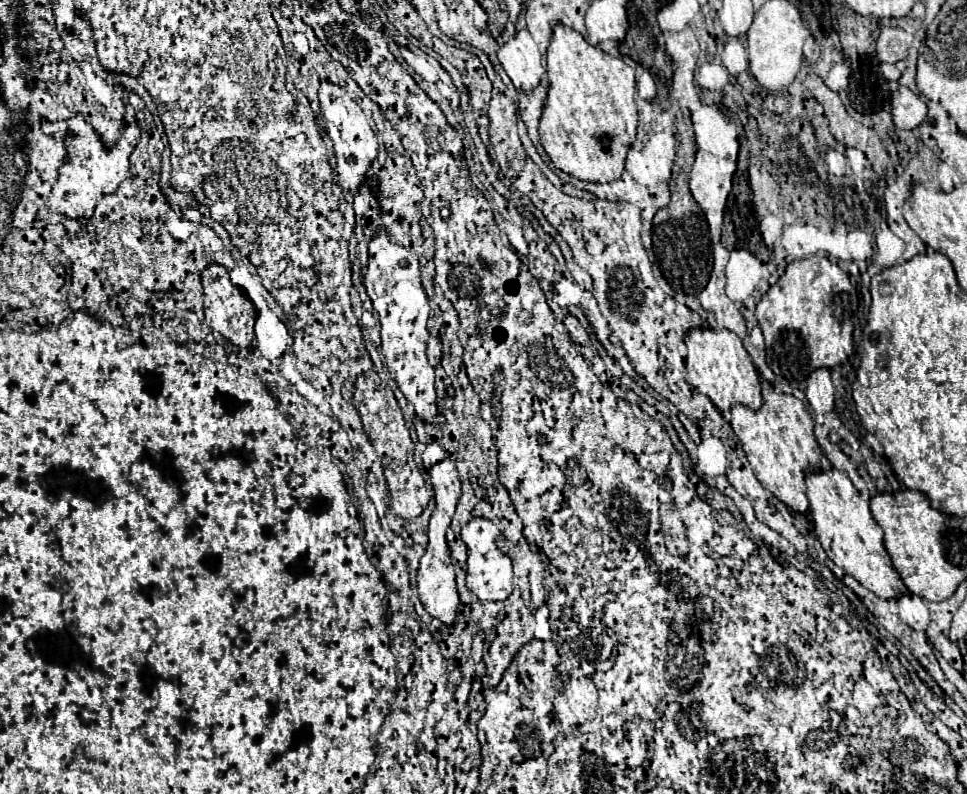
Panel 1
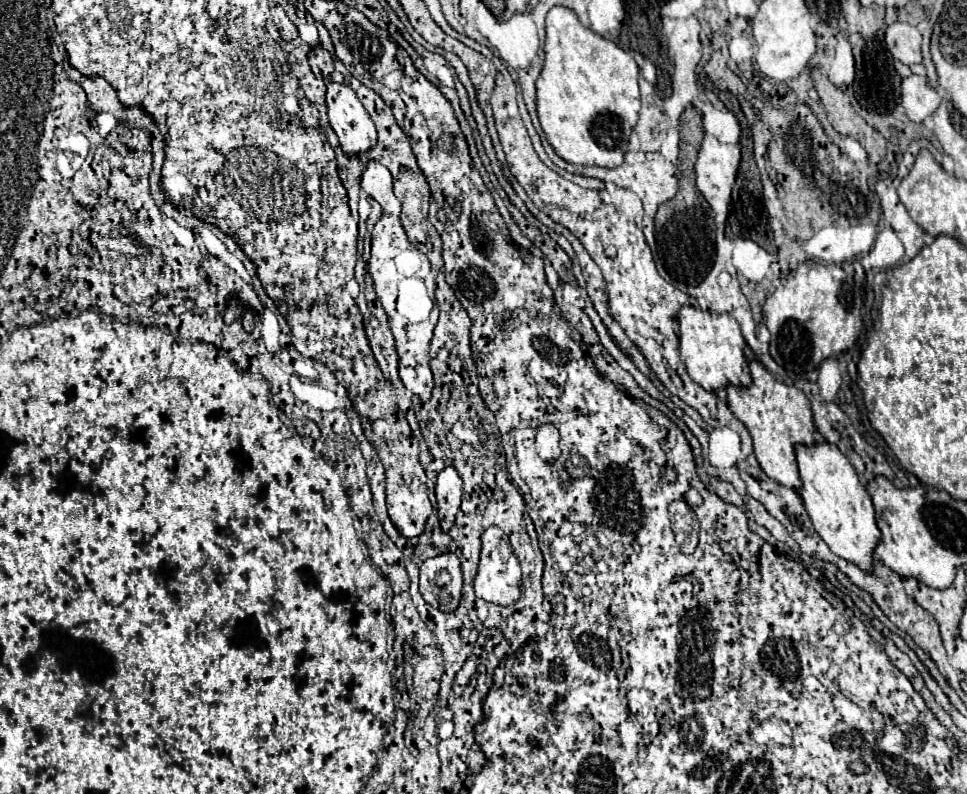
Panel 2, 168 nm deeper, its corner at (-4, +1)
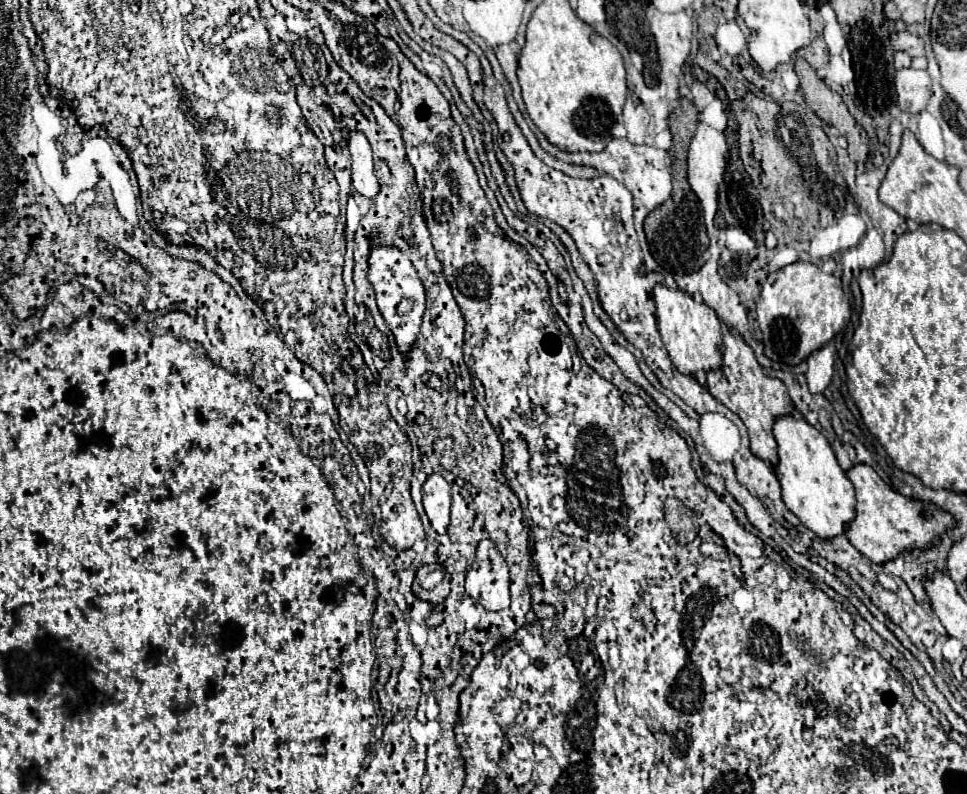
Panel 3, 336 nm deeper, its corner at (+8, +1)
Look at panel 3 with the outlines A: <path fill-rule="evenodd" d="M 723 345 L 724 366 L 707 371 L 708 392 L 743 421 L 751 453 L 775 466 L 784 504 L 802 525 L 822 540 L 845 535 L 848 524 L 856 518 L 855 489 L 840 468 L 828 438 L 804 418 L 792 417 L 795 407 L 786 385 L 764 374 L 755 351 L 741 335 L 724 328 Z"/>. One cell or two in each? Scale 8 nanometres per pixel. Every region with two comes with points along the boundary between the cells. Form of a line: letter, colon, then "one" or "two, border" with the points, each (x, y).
A: two, border (791, 415), (781, 416), (772, 426), (772, 434), (777, 446), (776, 466)

